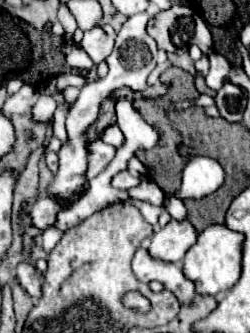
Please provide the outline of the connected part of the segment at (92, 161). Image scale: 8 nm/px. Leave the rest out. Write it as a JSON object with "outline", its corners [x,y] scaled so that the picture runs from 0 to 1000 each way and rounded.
{"outline":[[[372,423],[356,435],[356,538],[388,532],[460,471],[460,447],[412,423]]]}

